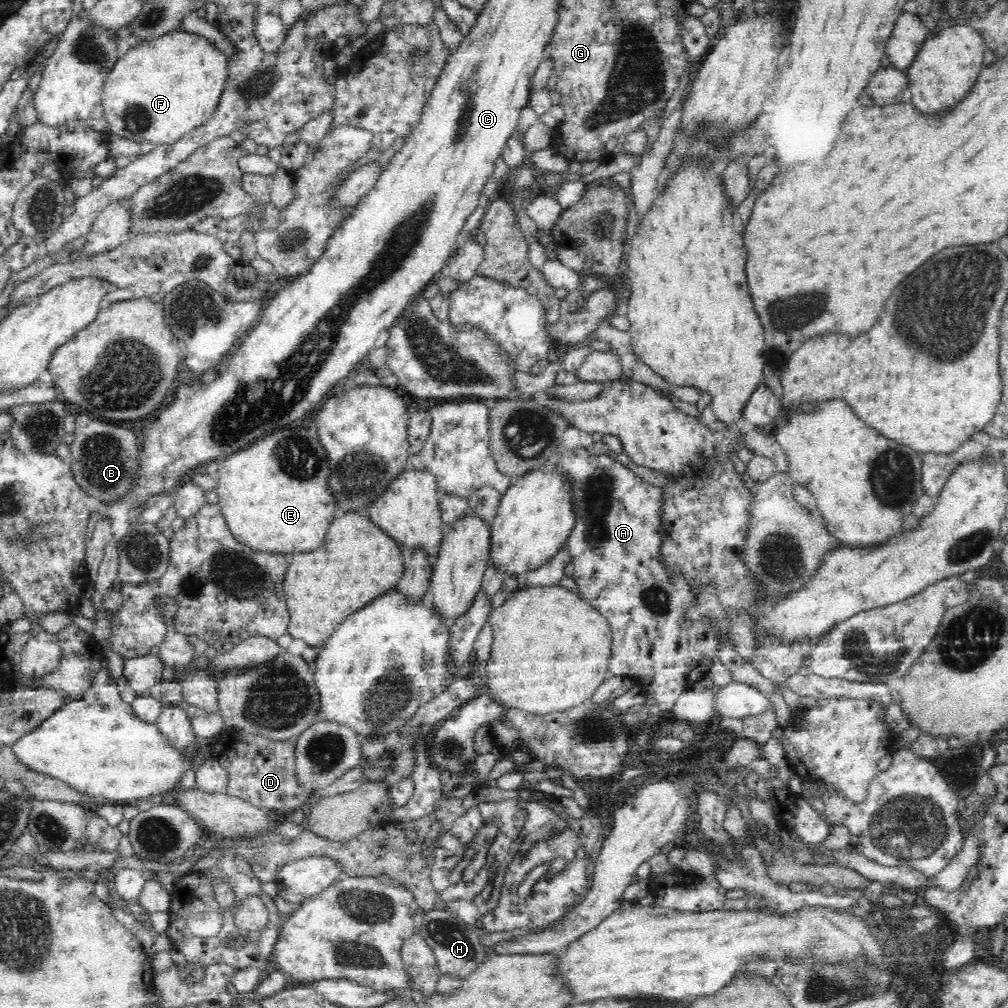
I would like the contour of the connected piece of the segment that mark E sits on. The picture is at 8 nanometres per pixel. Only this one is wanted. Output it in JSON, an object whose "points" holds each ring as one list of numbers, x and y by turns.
{"points":[[284,428,280,432,266,434,252,448,226,458,226,462,220,460,216,491,223,516,236,540,256,551,276,552,287,557,290,557,290,552,312,552,324,544,328,526,332,524,338,506,328,488,330,462,317,429]]}

